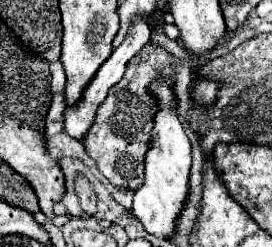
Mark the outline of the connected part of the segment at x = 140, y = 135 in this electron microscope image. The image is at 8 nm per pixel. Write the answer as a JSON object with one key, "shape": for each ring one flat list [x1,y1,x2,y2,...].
{"shape":[[146,44,133,60,129,60,121,82,109,90,105,102,97,108,95,122,83,142,99,172,117,188,137,190,143,184,143,160,149,150,153,116,157,110,155,100,147,94,147,84,151,84,153,76,161,70,167,70,167,74,175,78,173,58,156,44]]}

